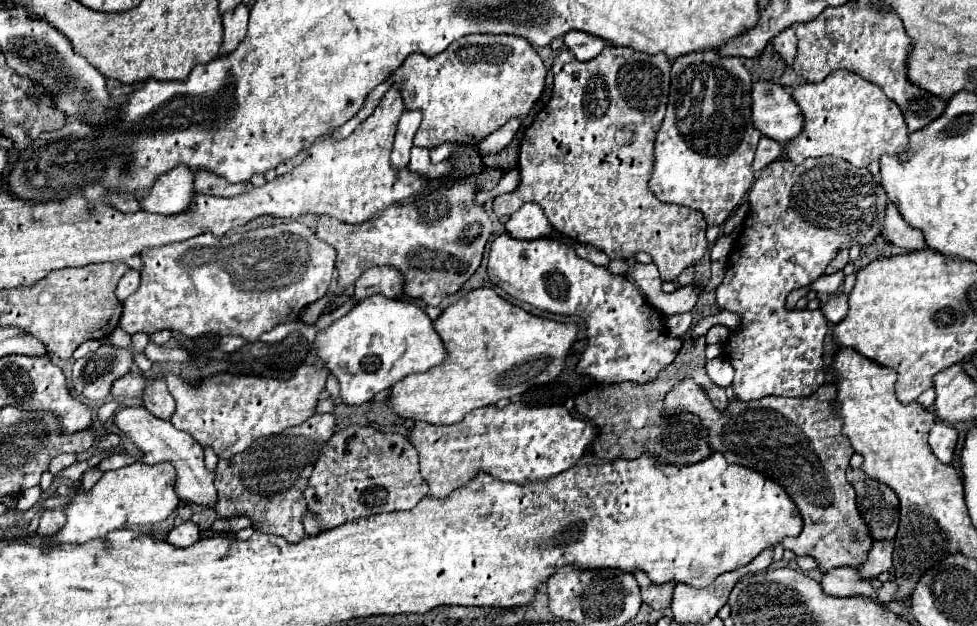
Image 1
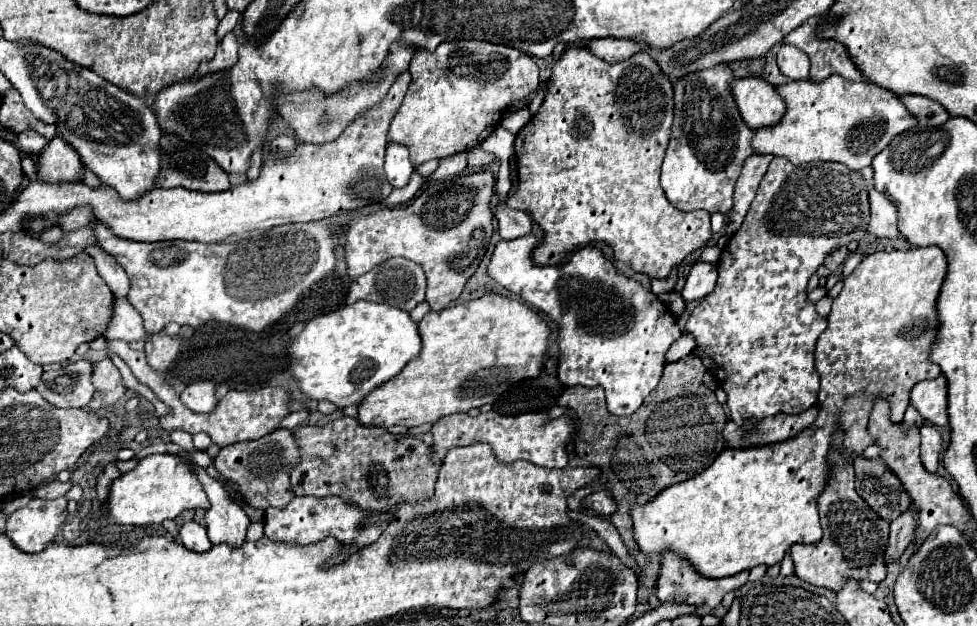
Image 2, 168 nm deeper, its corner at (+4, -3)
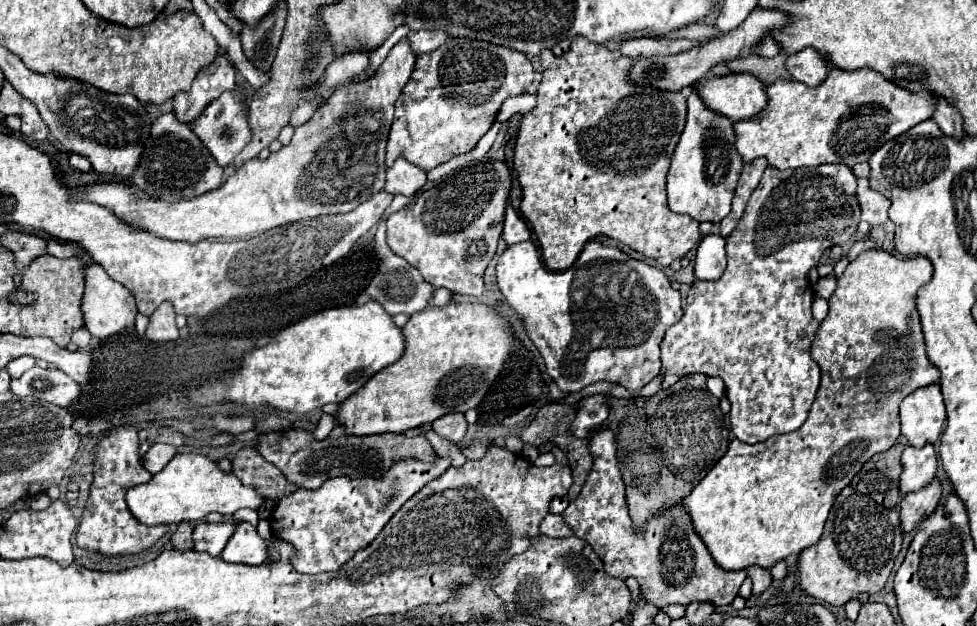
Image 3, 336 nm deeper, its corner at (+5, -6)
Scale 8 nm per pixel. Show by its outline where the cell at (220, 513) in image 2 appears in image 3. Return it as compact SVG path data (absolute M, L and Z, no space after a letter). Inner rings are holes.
M236 522L234 534L224 546L220 558L224 562L238 564L262 564L266 562L266 540L258 538L256 528L248 522Z

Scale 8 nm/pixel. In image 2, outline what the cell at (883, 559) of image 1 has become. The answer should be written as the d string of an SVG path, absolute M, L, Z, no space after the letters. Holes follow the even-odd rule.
M911 505L907 511L901 513L901 517L897 517L891 523L891 537L885 551L887 563L893 563L903 555L907 545L913 541L915 527L917 527L917 509Z

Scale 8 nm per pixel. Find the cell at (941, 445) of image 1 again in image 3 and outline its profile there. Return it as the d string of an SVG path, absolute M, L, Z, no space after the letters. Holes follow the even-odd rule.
M906 444L902 454L902 476L900 476L900 494L910 494L928 486L936 474L936 450L932 444L922 448Z

